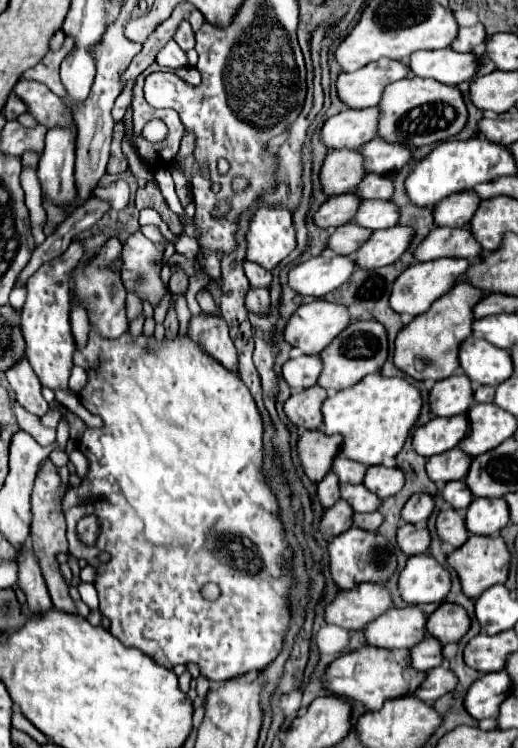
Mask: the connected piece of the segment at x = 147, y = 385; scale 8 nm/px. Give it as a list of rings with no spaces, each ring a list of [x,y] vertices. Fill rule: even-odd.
[[[91,323],[87,345],[75,351],[73,363],[87,371],[87,385],[79,391],[79,401],[89,413],[99,415],[103,419],[103,427],[99,429],[87,427],[83,437],[77,443],[77,449],[87,457],[89,465],[97,461],[97,473],[89,471],[83,477],[79,487],[67,489],[63,497],[63,513],[67,519],[69,553],[73,553],[77,559],[87,559],[87,563],[97,571],[93,583],[99,593],[99,609],[111,621],[109,631],[127,647],[137,647],[139,651],[147,653],[153,661],[157,661],[167,669],[173,669],[177,663],[195,663],[201,675],[205,675],[211,681],[227,681],[249,671],[261,671],[261,667],[265,667],[277,657],[283,643],[283,635],[289,627],[289,609],[285,601],[287,601],[291,577],[289,577],[289,571],[285,571],[285,559],[289,559],[289,547],[283,537],[283,527],[279,521],[279,505],[271,489],[265,485],[265,479],[261,477],[263,421],[249,389],[245,387],[245,383],[237,373],[229,371],[227,367],[221,367],[221,363],[211,359],[211,355],[205,355],[205,351],[201,351],[201,347],[197,347],[193,339],[189,339],[189,335],[177,335],[175,339],[165,337],[163,341],[157,341],[155,337],[147,337],[145,333],[141,333],[139,337],[131,337],[131,333],[127,331],[127,335],[121,335],[119,339],[101,339],[101,333]],[[91,497],[97,497],[93,507],[79,507],[81,499],[91,499]],[[85,515],[95,515],[99,519],[99,537],[95,545],[85,545],[83,541],[79,541],[75,527],[77,527],[77,521]],[[101,551],[107,551],[111,555],[109,563],[97,561],[97,555]],[[209,581],[217,583],[221,589],[221,597],[217,601],[209,601],[201,595],[203,585]]]

